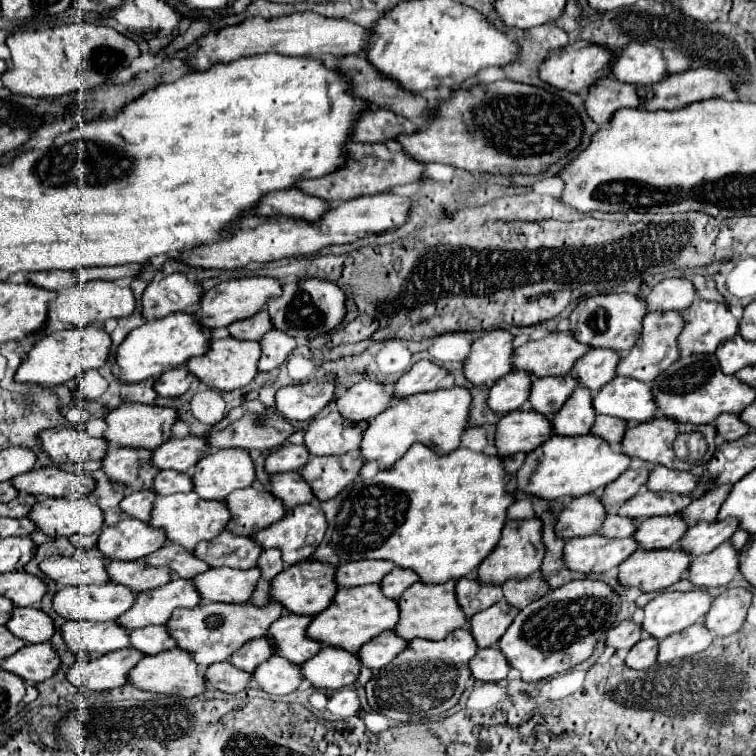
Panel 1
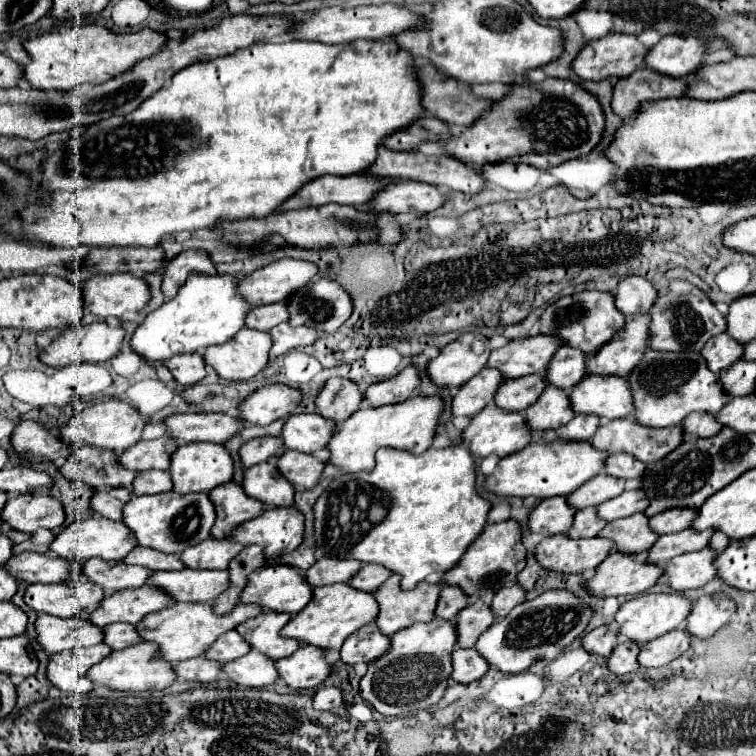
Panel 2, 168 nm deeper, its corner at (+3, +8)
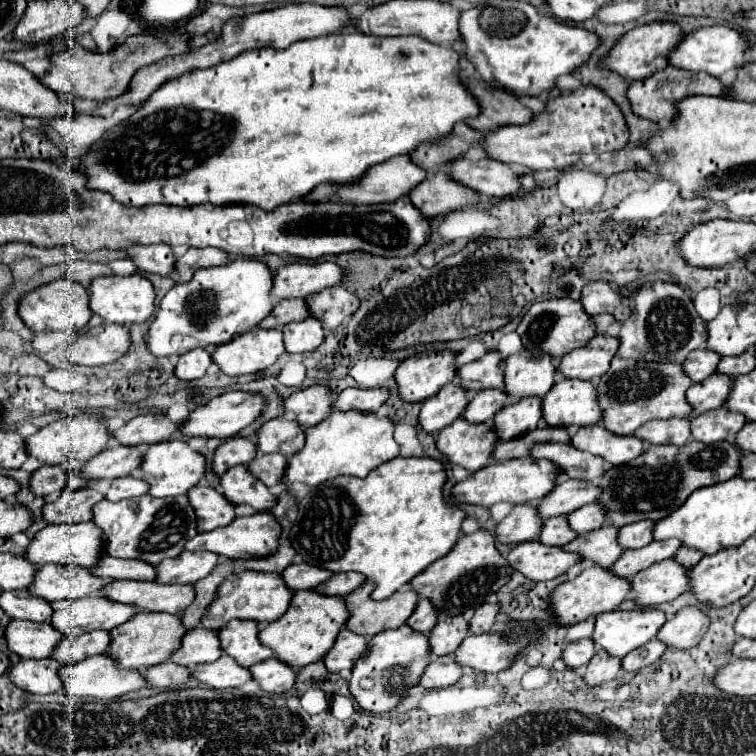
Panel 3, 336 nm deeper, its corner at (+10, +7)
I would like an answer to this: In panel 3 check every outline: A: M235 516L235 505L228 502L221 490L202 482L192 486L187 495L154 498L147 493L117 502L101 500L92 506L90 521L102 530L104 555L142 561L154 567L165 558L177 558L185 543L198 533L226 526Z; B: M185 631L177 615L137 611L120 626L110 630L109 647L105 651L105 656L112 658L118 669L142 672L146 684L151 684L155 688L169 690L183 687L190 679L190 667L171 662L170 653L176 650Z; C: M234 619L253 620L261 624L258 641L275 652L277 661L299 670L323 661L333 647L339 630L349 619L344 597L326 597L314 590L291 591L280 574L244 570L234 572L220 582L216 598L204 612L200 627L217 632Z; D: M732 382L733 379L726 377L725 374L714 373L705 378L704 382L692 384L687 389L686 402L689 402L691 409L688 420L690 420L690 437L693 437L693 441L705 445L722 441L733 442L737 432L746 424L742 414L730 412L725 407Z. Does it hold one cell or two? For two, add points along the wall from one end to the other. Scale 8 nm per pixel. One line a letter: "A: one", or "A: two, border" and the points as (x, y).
A: two, border (186, 495), (189, 505), (193, 510), (198, 532)
B: two, border (169, 661), (161, 661), (150, 665), (143, 673)
C: two, border (293, 592), (289, 598), (288, 608), (273, 621), (268, 621), (261, 625)
D: two, border (724, 407), (716, 407), (707, 412), (700, 413), (690, 421)

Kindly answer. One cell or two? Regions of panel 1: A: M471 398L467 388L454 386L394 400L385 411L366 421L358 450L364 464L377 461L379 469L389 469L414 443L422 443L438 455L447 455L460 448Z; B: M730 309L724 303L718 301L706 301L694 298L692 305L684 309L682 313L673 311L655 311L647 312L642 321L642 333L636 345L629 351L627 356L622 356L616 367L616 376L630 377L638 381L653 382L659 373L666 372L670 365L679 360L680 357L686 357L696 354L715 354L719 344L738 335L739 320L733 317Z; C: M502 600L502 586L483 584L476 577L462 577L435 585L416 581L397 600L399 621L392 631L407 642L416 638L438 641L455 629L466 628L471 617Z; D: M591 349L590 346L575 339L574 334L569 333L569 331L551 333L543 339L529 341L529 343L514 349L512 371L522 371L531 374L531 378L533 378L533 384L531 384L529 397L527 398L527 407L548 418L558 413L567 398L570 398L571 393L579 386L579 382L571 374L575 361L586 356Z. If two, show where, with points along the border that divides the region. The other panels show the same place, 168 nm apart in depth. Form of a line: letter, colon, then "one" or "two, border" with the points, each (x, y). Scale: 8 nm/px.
A: one
B: two, border (682, 313), (684, 325), (677, 338), (677, 348), (680, 356)
C: two, border (456, 581), (454, 584), (454, 595), (458, 606), (467, 620)
D: two, border (570, 373), (560, 376), (542, 376), (533, 379)

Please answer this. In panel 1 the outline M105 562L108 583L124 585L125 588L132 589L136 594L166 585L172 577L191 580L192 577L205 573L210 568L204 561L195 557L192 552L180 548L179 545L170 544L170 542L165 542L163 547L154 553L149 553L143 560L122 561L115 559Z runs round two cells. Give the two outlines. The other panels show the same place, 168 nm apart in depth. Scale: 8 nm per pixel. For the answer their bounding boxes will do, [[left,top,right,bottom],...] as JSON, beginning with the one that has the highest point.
[[142,542,210,580],[106,560,172,592]]

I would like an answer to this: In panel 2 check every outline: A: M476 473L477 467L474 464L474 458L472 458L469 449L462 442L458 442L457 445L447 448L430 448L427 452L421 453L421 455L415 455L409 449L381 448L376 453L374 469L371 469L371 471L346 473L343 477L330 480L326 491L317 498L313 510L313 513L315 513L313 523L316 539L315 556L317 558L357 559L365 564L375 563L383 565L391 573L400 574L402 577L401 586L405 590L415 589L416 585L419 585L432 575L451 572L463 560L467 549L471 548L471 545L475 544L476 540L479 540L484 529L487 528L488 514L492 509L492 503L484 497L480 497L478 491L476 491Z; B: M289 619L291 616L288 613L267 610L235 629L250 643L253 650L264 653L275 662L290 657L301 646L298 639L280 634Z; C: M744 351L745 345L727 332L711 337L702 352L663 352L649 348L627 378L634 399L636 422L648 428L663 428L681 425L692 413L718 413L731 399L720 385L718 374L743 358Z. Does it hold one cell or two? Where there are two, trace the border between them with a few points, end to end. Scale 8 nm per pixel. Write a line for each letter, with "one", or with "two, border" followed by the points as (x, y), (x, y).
A: one
B: one
C: two, border (701, 352), (700, 354), (707, 363), (707, 366), (717, 374)

